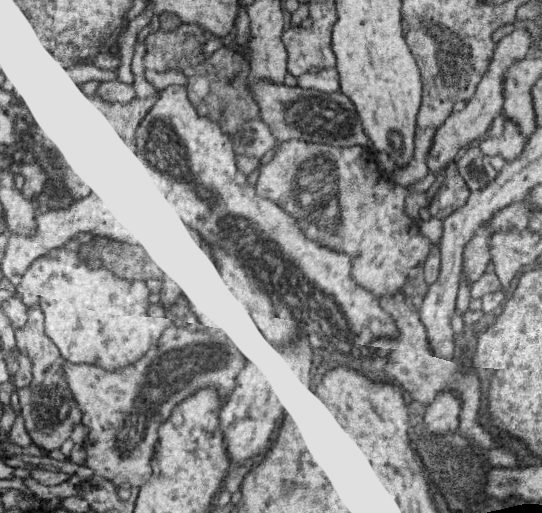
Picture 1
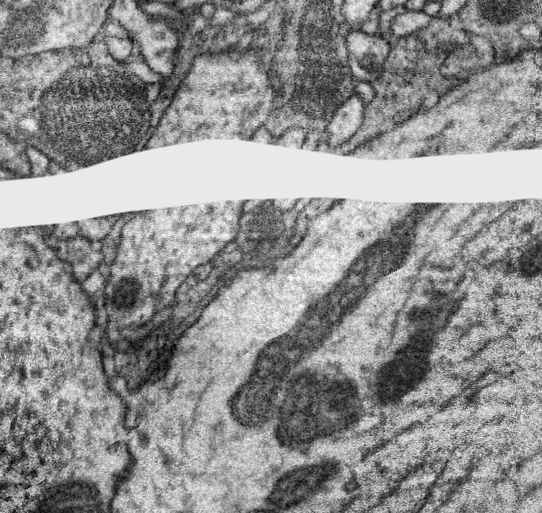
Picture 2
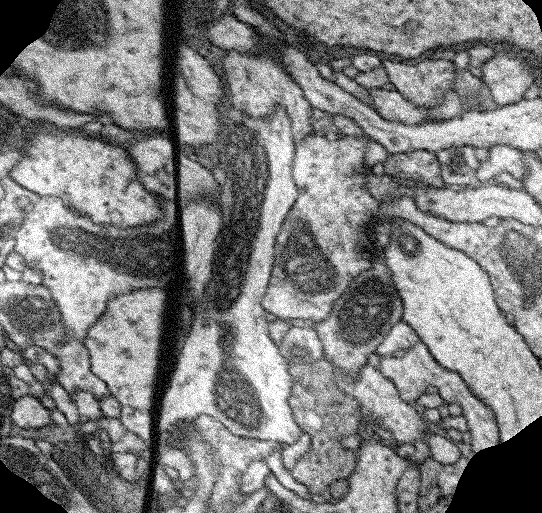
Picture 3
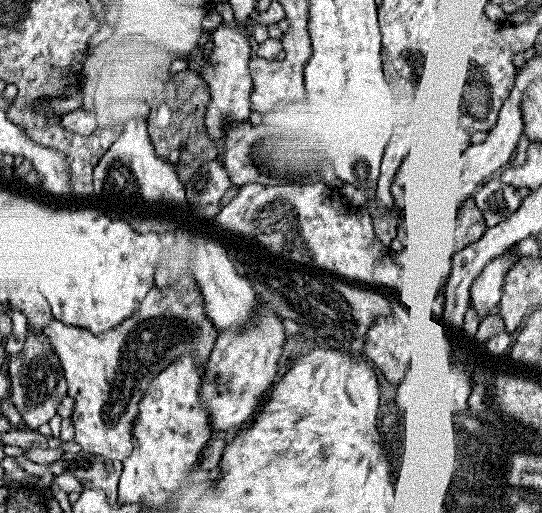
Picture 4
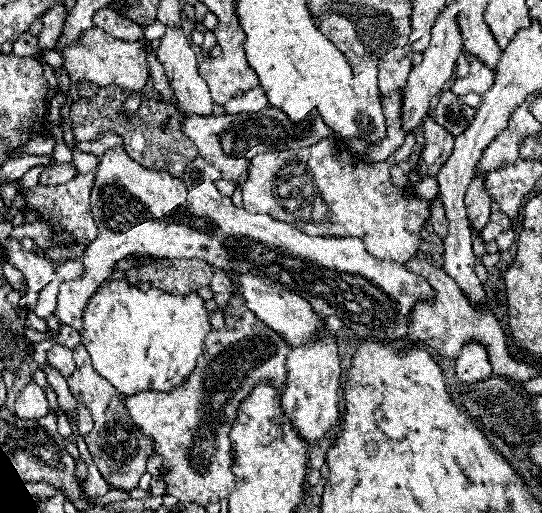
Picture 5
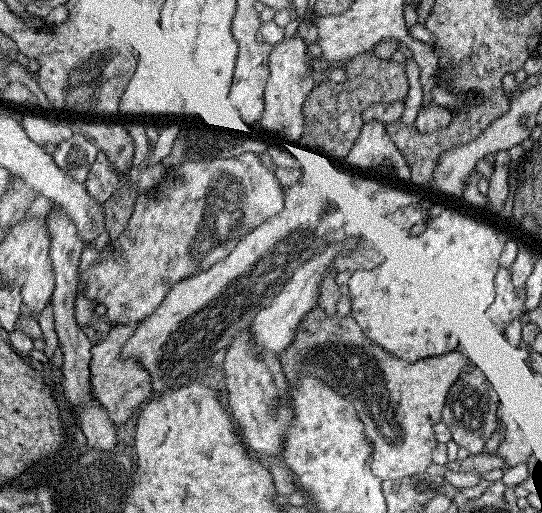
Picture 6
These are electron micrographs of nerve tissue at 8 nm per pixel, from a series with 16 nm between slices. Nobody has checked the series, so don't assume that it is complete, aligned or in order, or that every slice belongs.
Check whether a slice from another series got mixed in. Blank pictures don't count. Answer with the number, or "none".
2

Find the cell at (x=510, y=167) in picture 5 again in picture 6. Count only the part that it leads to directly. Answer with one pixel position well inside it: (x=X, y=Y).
(x=23, y=253)

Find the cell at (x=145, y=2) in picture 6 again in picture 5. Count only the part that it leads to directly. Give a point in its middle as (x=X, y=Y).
(x=362, y=5)

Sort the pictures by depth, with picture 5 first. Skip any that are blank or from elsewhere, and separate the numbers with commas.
5, 1, 3, 4, 6

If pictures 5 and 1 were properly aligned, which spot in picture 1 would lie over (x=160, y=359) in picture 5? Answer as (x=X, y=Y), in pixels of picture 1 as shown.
(x=114, y=339)

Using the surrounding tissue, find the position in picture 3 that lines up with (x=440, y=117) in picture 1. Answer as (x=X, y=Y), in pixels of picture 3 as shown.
(x=468, y=228)

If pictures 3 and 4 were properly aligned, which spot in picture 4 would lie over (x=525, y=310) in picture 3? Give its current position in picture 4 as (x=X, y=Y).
(x=399, y=51)

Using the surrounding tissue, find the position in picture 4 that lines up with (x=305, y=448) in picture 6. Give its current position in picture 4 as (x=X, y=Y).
(x=190, y=426)

